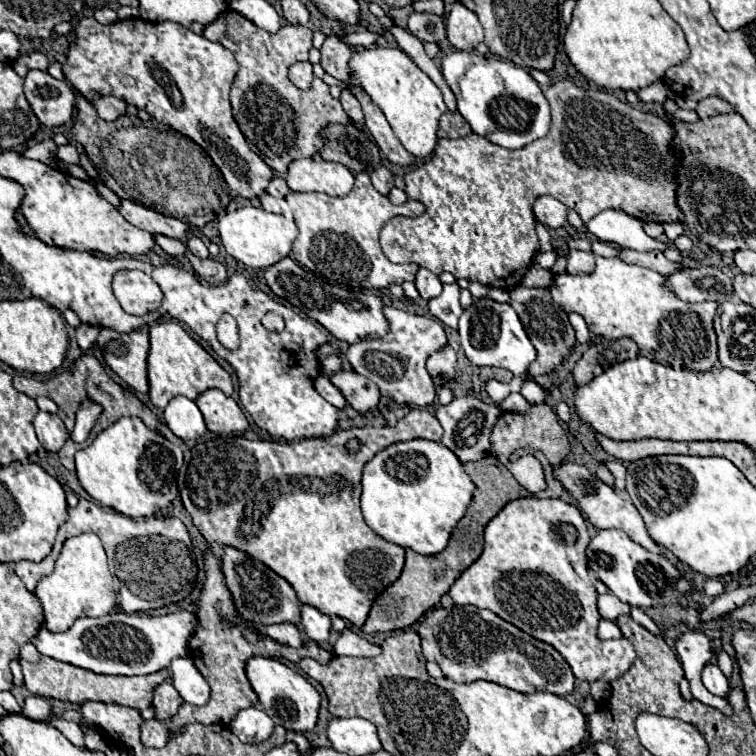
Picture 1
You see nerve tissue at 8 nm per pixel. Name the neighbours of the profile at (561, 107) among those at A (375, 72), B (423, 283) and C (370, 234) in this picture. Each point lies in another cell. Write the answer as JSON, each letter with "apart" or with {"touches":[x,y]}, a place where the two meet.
{"A":{"touches":[434,148]},"B":{"touches":[429,270]},"C":{"touches":[390,220]}}

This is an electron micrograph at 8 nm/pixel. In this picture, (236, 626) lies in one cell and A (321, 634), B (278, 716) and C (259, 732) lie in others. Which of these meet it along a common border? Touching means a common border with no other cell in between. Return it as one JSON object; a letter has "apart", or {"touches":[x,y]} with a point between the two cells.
{"A":{"touches":[314,641]},"B":{"touches":[247,675]},"C":{"touches":[240,710]}}

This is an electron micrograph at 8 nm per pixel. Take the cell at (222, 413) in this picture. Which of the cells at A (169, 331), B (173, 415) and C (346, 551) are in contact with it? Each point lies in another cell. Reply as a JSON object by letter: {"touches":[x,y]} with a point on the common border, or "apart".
{"A":{"touches":[215,388]},"B":{"touches":[201,414]},"C":{"touches":[230,434]}}

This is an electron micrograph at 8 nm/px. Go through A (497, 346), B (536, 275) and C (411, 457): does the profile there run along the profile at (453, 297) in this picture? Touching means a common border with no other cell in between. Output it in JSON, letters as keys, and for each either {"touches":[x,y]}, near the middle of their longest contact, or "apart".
{"A":{"touches":[458,320]},"B":"apart","C":"apart"}

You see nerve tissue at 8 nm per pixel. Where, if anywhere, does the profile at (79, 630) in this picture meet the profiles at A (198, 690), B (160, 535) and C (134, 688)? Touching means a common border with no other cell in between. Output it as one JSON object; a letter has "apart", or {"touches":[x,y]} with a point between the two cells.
{"A":{"touches":[176,658]},"B":{"touches":[128,612]},"C":{"touches":[98,672]}}

